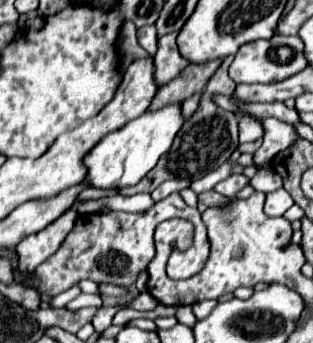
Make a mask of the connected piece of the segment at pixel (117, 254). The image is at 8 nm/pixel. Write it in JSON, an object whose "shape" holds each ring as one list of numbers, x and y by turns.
{"shape":[[177,192,167,196,165,200,157,202,153,208,149,208,143,214,127,214,127,212,95,212,79,216,73,230,61,244,61,248,45,260,41,266,35,268,33,276,29,278,29,284,39,292,47,296,57,296,71,286,77,286,79,280,93,280,97,284,117,284,117,286,133,286,141,272,147,270,149,262,155,256,153,246,153,232,155,226,167,218,185,218,193,222,195,226,195,238,193,244,205,244,205,262,209,260,209,238,205,224,201,220,201,214,197,208,187,206]]}

